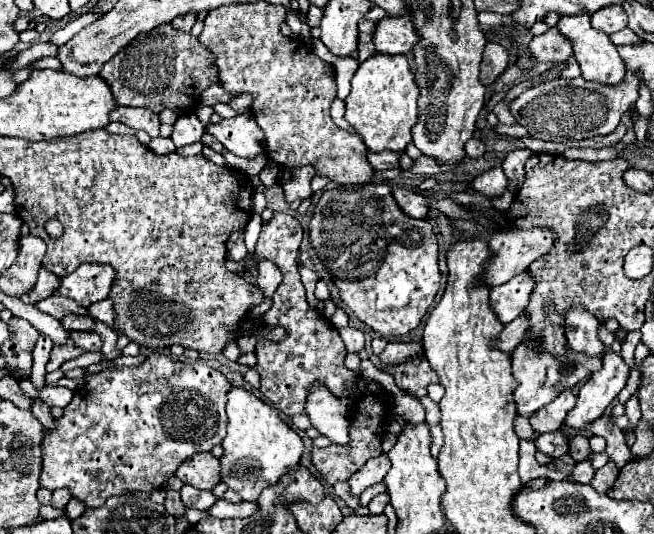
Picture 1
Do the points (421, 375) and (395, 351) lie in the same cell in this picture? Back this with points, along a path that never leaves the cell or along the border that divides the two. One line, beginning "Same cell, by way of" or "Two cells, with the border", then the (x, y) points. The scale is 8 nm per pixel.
Two cells, with the border (384, 365), (400, 364), (400, 362), (406, 360), (422, 359), (424, 357)

